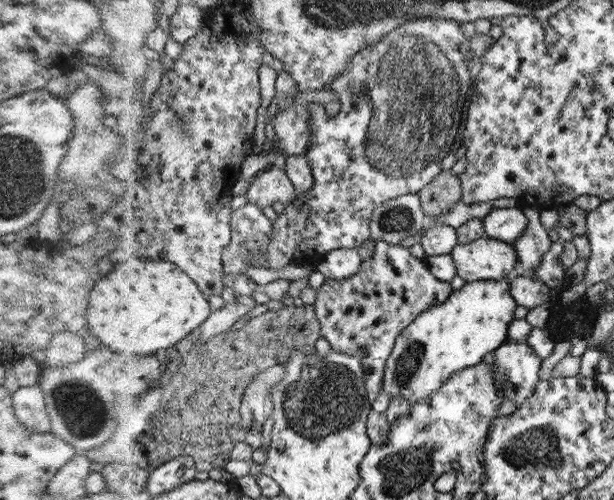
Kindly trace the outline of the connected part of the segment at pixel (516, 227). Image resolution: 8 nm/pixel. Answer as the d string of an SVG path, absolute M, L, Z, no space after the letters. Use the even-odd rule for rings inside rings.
M521 205L515 208L492 208L481 220L487 237L499 238L509 244L523 235L528 223Z

